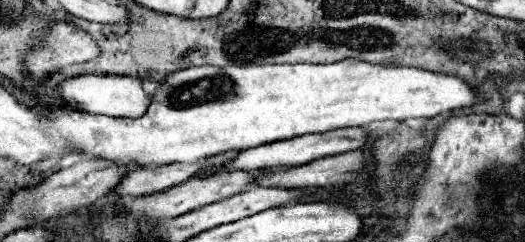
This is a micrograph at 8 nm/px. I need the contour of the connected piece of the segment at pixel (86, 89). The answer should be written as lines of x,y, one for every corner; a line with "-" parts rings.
78,75
58,83
60,99
66,105
78,107
86,113
98,113
108,117
140,117
148,109
150,95
142,89
142,81
120,75

